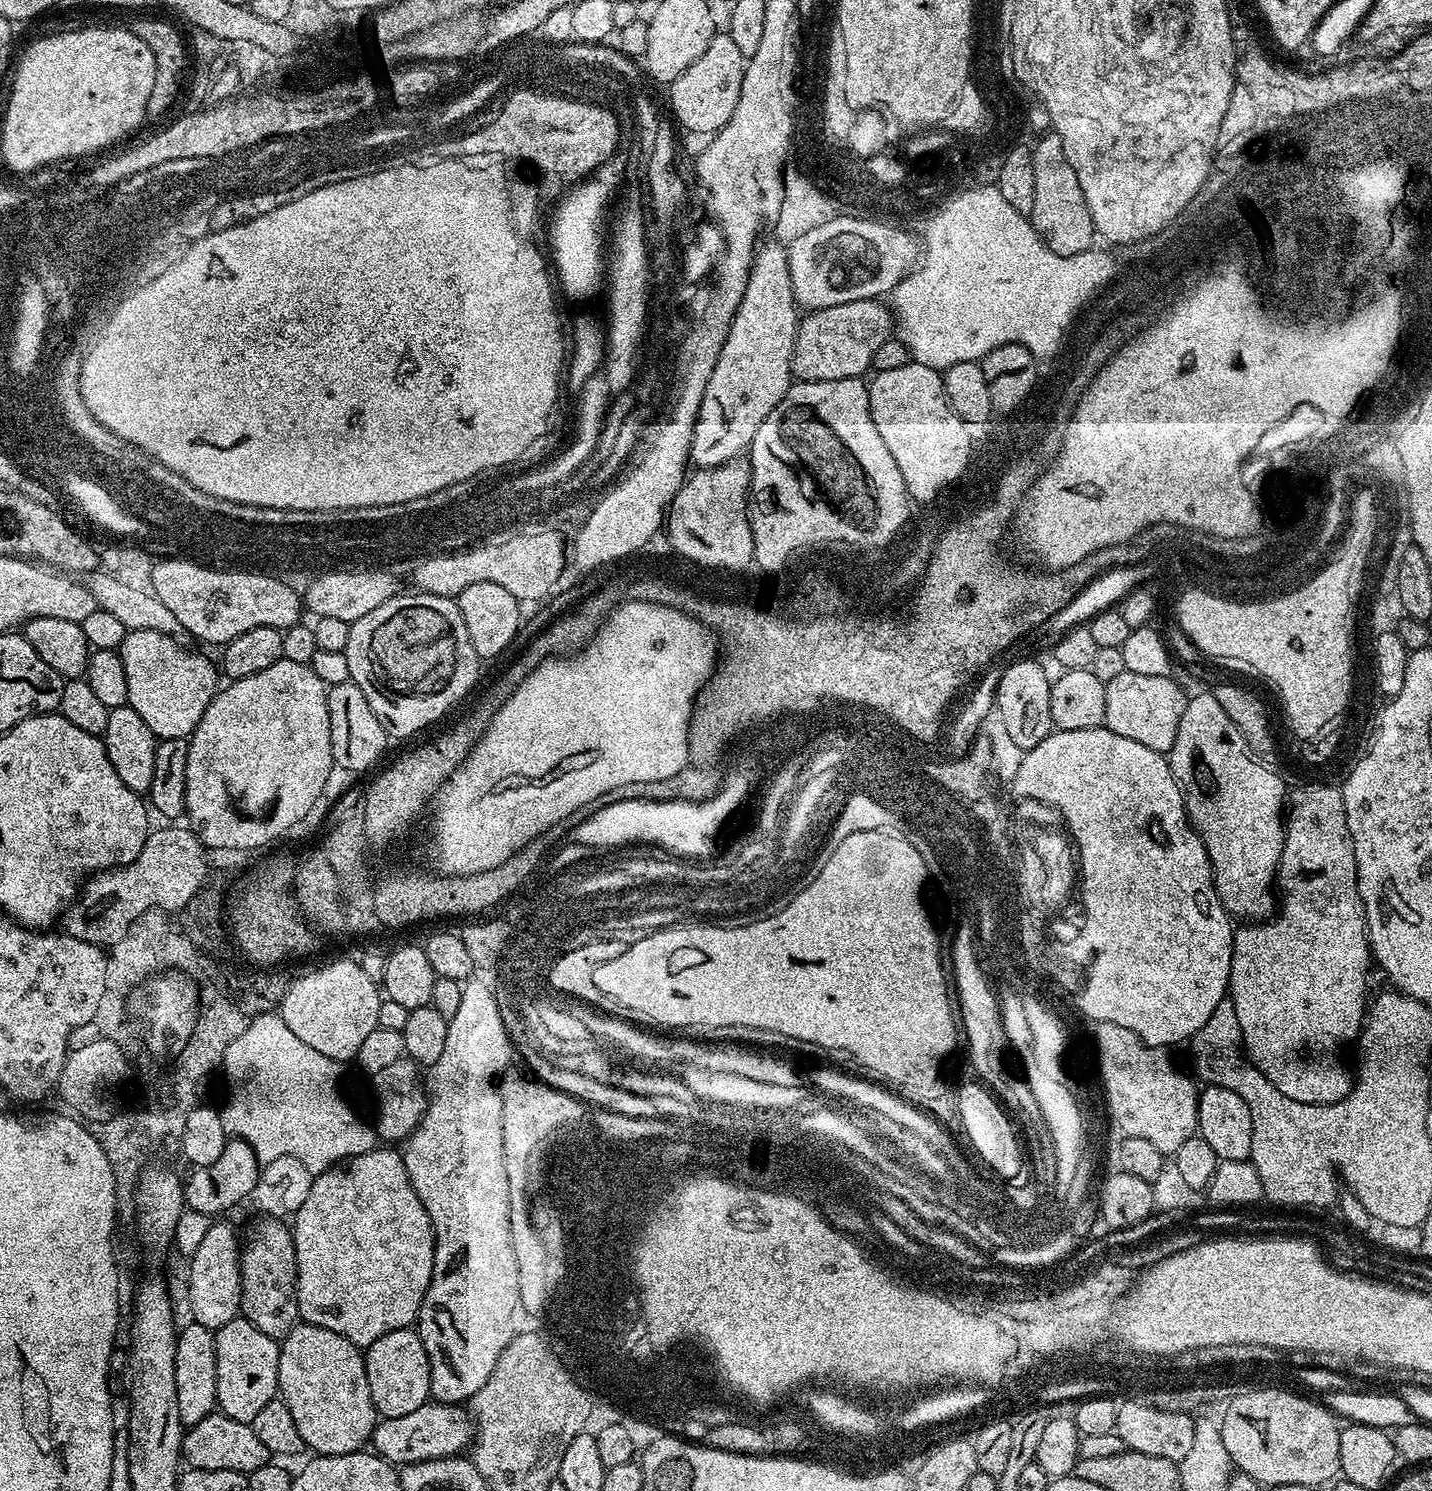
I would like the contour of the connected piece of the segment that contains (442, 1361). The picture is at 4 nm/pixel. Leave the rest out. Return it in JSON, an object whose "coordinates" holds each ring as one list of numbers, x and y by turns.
{"coordinates":[[469,979,463,985,462,1003,458,1006,458,1014,448,1022,446,1030,446,1047,442,1049,442,1055,438,1062,434,1062,426,1072,426,1107,420,1123,416,1125,411,1136,408,1137,402,1148,406,1174,422,1202,422,1206,428,1212,432,1223,432,1229,436,1231,436,1253,434,1254,434,1270,430,1278,430,1286,422,1298,420,1312,416,1316,415,1327,422,1338,422,1346,426,1346,426,1354,430,1358,430,1390,431,1399,437,1404,463,1405,471,1401,482,1386,486,1386,486,1378,494,1374,494,1366,498,1366,498,1358,502,1350,514,1335,516,1324,516,1312,520,1308,520,1291,518,1290,518,1262,514,1258,514,1246,510,1234,510,1182,506,1174,506,1154,502,1142,502,1102,497,1088,498,1077,509,1067,508,1059,514,1055,514,1045,509,1039,506,1026,503,1024,502,1014,496,1013,488,989,480,985,476,979]]}

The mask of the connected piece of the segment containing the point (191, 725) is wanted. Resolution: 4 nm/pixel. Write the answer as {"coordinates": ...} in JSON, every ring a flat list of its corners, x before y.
{"coordinates":[[134,630,125,636,118,649,126,669,127,707,133,708,160,740,191,737,218,691,217,665,215,668,202,653,191,652,180,643,166,632]]}

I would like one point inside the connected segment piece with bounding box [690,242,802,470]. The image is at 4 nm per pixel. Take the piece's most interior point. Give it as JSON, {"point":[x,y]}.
{"point":[752,373]}

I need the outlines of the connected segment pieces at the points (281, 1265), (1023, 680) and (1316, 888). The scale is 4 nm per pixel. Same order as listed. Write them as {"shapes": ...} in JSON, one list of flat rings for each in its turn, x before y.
{"shapes":[[[261,1215,249,1228,240,1249,240,1311,243,1319,258,1326,258,1330,277,1341,299,1321,297,1304,297,1252,291,1227,276,1219]],[[1020,660,1005,667,996,691,995,711,1000,711,1004,723,1003,735,1010,738,1014,745,1027,750,1038,746,1054,730,1050,714,1050,690,1052,680,1044,673,1044,668,1036,660]],[[1308,784,1305,788,1291,789,1290,803,1286,808,1286,831,1284,834,1284,849,1280,855,1280,867,1278,869,1278,892,1284,897,1279,897,1278,911,1271,918,1263,922,1248,922,1243,926,1237,927,1232,934,1232,961,1230,962,1230,978,1228,979,1228,991,1230,999,1234,1002,1234,1011,1238,1013,1238,1026,1242,1026,1242,1038,1244,1039,1244,1050,1252,1065,1257,1068,1260,1073,1270,1082,1274,1082,1274,1086,1278,1086,1278,1090,1282,1090,1282,1094,1286,1094,1286,1098,1294,1098,1294,1102,1306,1102,1307,1104,1333,1104,1342,1098,1346,1098,1346,1094,1350,1094,1354,1083,1353,1077,1346,1069,1340,1068,1340,1051,1347,1046,1348,1043,1355,1041,1359,1037,1363,1027,1366,1015,1366,1005,1370,1000,1370,992,1368,996,1368,967,1373,967,1372,950,1368,947,1368,927,1366,926,1366,918,1364,917,1364,907,1362,906,1362,898,1358,894,1358,874,1356,873,1356,859,1354,858,1354,842,1350,838,1350,830,1346,822,1346,806,1344,805,1344,793,1339,787,1331,788,1328,784]]]}

